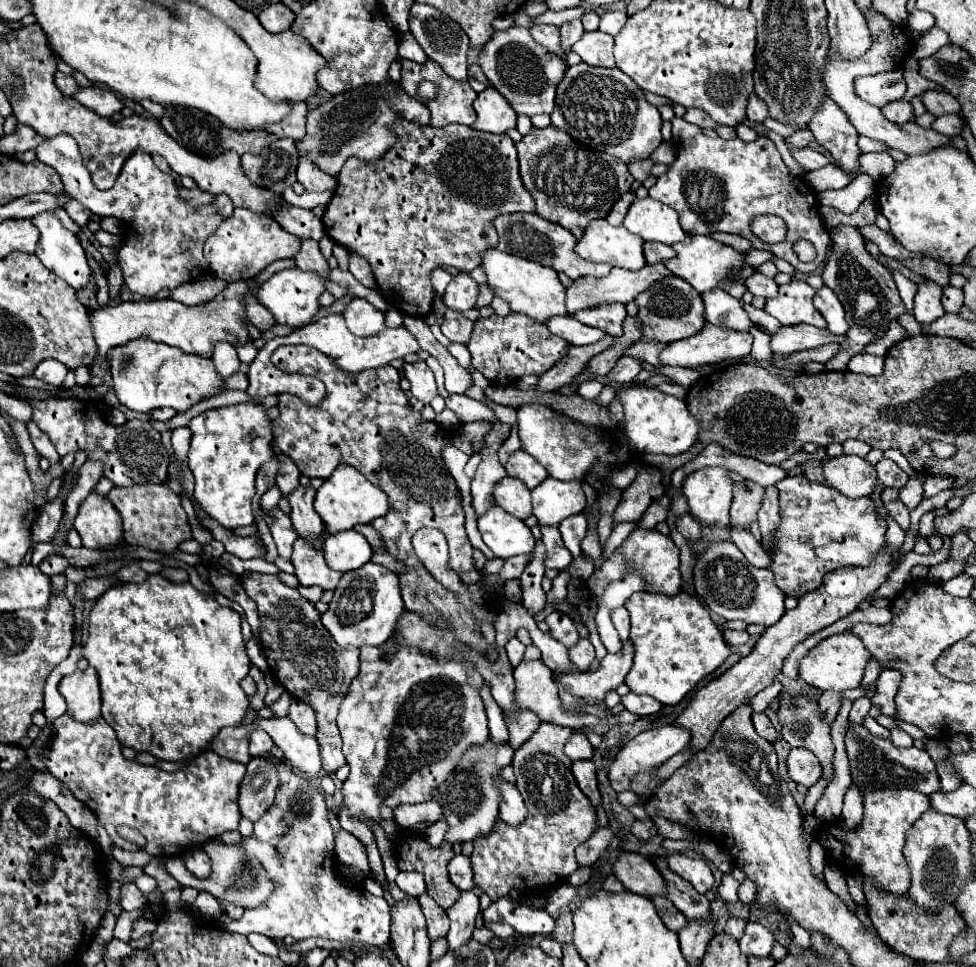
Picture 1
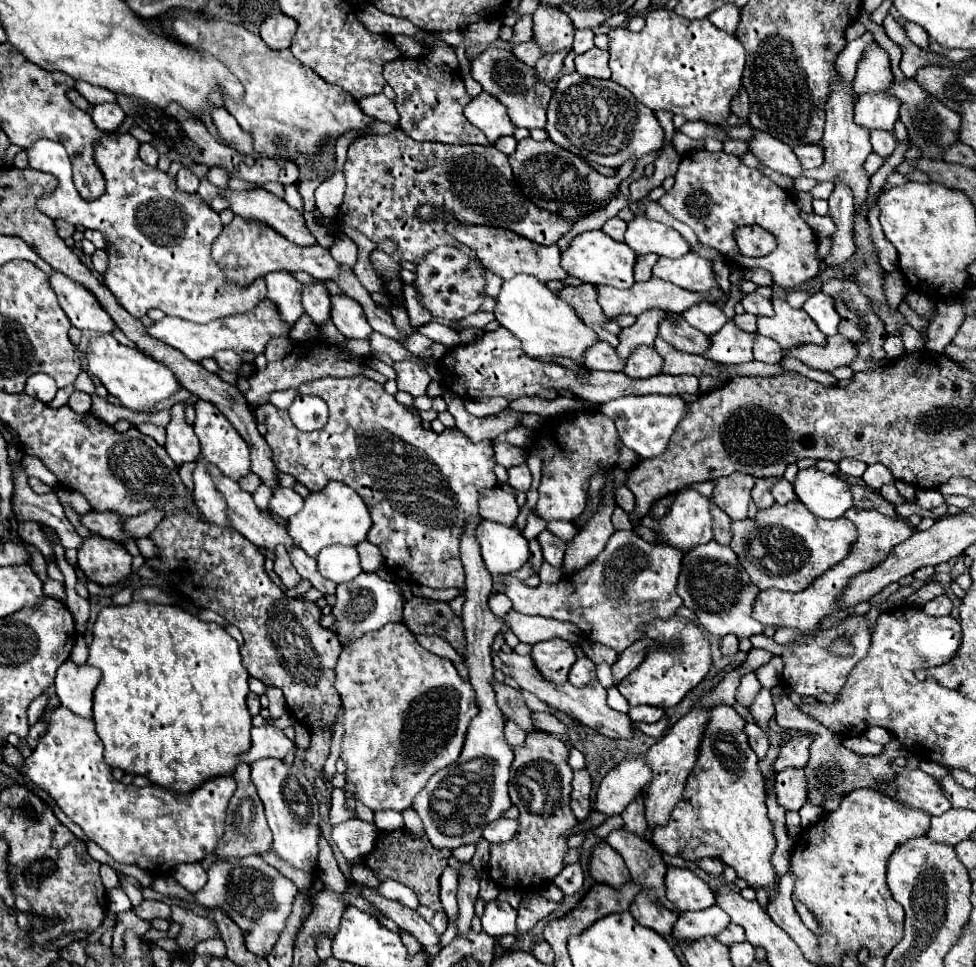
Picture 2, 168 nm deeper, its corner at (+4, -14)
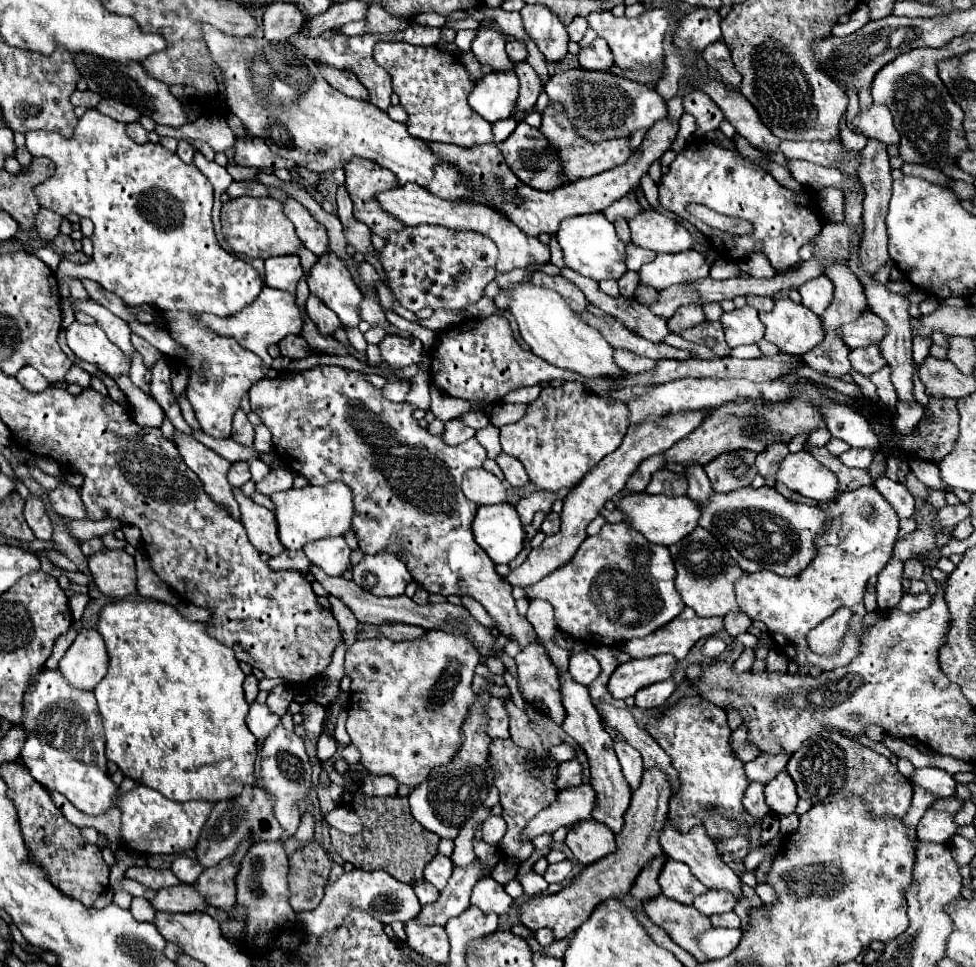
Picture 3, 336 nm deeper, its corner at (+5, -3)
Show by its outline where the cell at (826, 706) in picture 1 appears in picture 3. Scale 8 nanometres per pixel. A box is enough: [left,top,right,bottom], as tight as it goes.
[746,753,790,783]

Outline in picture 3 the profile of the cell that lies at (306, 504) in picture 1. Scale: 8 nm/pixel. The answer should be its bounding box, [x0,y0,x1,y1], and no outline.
[256,467,292,495]

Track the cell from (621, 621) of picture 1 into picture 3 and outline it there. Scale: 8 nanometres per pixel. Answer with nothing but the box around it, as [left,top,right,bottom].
[524,523,686,645]

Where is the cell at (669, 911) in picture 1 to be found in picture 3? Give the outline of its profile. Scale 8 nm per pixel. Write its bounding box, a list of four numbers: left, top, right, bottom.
[630,857,666,903]

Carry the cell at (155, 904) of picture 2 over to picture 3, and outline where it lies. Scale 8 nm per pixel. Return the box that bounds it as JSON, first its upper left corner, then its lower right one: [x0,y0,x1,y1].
[150,885,206,913]

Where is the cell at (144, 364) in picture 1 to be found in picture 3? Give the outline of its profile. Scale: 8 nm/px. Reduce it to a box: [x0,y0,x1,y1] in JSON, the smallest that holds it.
[66,321,130,379]

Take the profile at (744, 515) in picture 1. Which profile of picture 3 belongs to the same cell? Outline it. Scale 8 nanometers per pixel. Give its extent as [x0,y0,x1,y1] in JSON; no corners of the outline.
[704,451,756,493]

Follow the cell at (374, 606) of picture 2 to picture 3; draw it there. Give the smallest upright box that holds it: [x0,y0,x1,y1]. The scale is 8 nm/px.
[352,551,412,597]

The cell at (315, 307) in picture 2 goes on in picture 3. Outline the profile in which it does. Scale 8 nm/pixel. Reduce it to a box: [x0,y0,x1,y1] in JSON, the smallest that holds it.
[306,295,342,335]

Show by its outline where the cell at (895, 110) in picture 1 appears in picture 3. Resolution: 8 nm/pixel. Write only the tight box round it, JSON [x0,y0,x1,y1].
[862,139,892,271]

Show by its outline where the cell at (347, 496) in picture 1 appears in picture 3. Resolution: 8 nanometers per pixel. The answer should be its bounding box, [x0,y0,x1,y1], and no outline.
[270,483,354,553]

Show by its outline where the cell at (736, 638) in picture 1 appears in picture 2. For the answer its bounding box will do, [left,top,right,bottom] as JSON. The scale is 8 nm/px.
[721,634,739,656]

